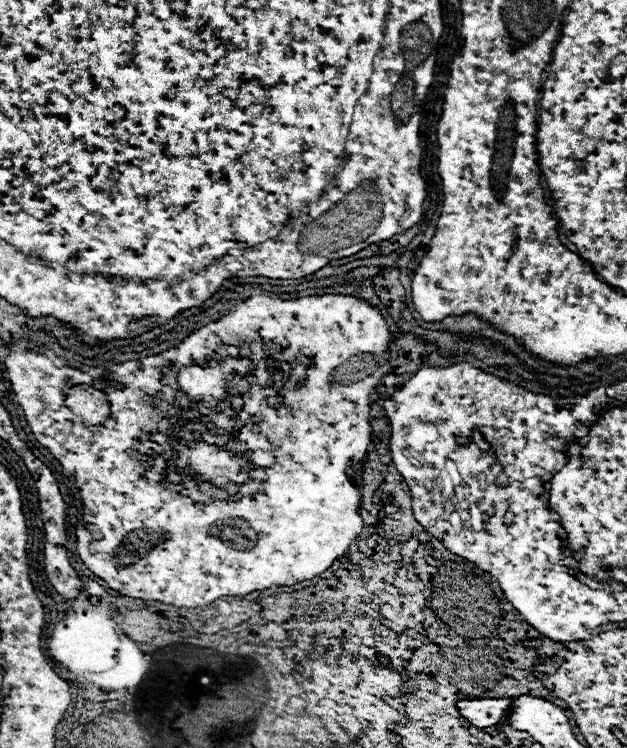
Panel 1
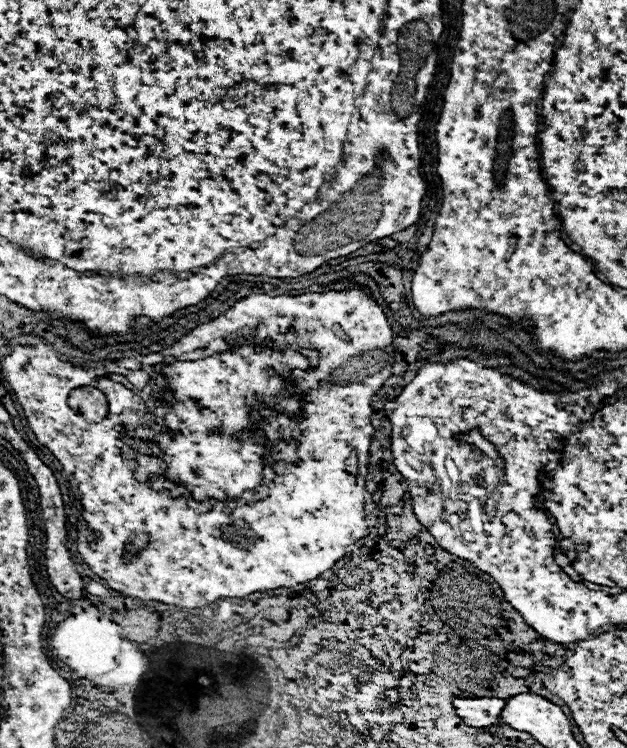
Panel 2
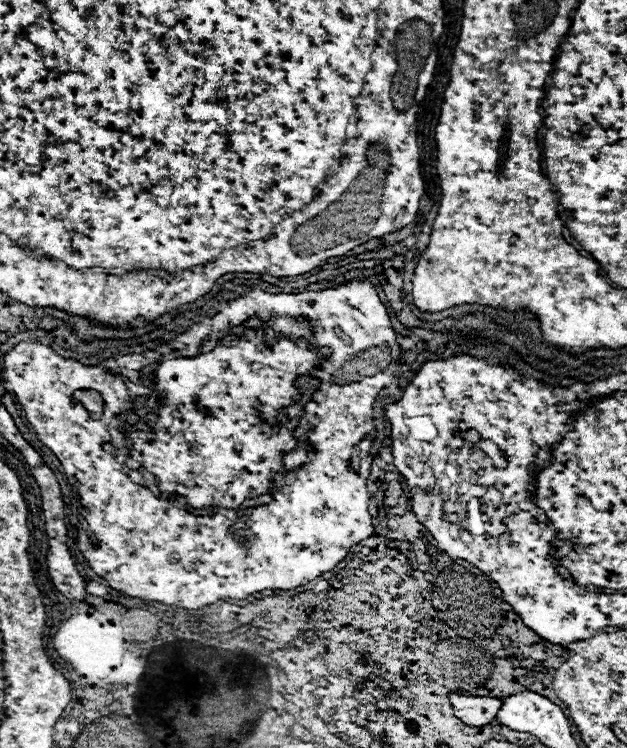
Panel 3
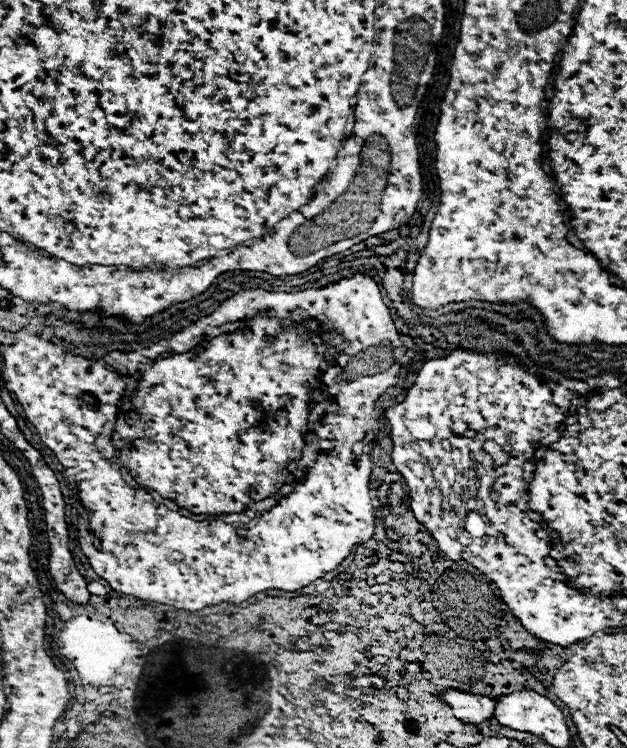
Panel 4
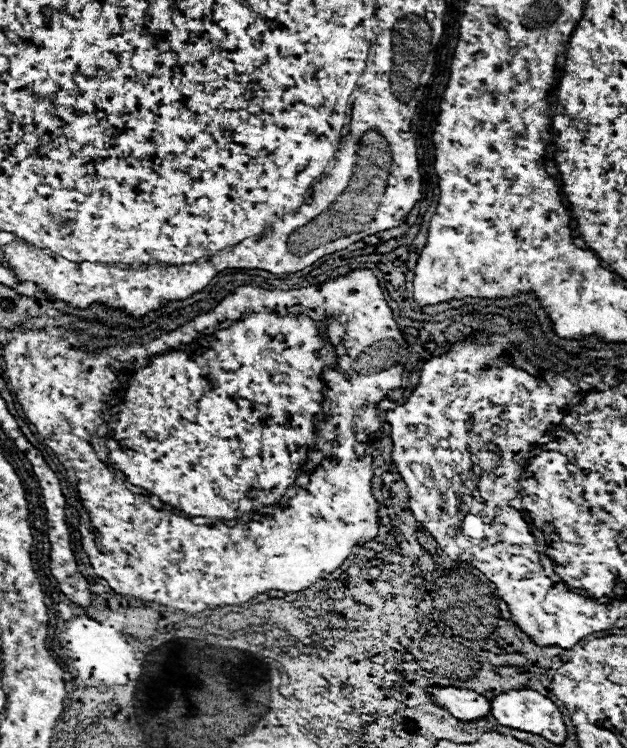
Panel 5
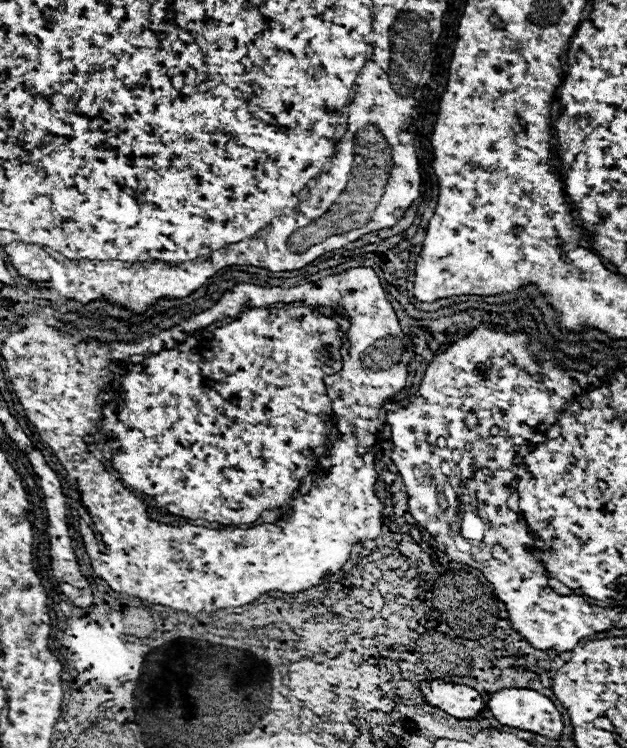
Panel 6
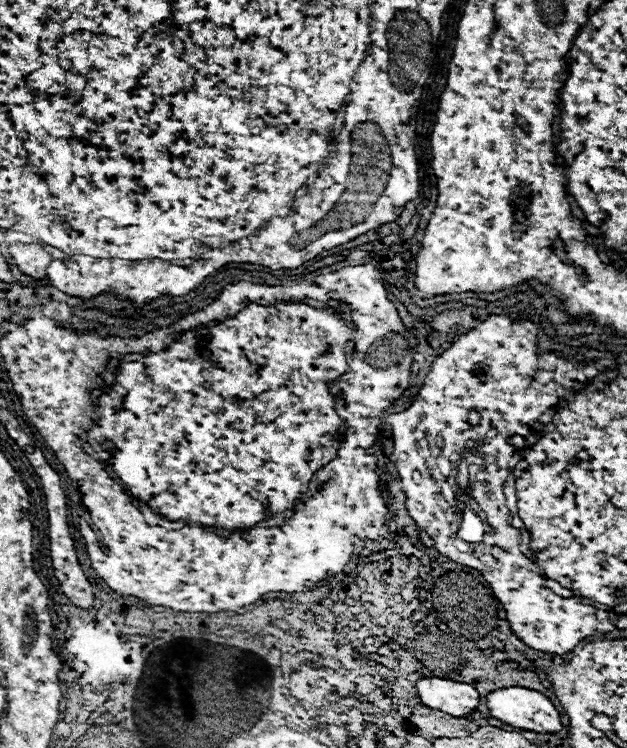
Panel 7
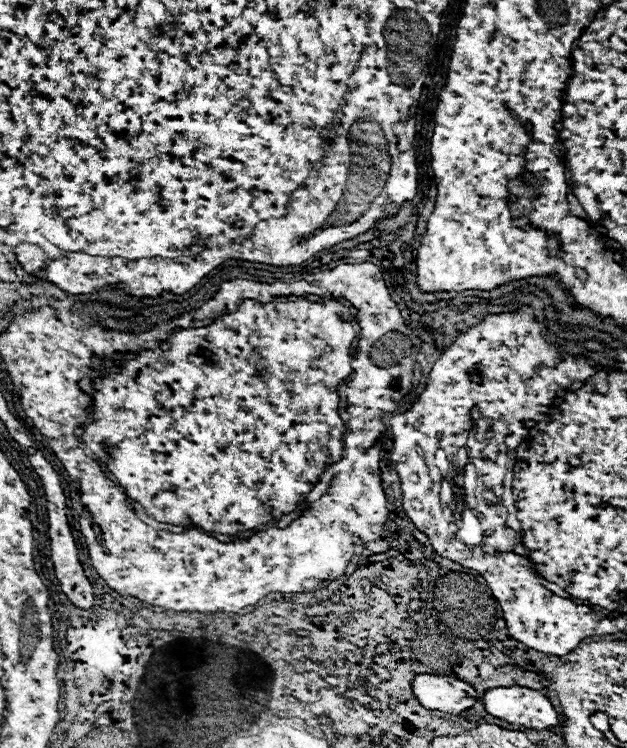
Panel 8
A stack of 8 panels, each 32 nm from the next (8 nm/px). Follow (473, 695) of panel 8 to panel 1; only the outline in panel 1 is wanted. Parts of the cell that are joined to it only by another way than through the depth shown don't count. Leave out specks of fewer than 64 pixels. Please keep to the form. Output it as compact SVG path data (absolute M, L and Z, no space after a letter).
M476 698L458 702L458 708L468 722L472 722L478 728L488 728L494 724L504 724L510 704L512 702L504 698Z

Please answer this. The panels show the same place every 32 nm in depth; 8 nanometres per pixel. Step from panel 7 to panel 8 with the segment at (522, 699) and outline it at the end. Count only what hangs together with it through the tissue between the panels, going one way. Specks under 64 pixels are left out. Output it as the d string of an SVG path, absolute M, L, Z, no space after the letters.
M522 686L492 688L482 696L482 700L488 714L508 724L524 726L530 730L550 730L560 726L554 706L538 690Z

